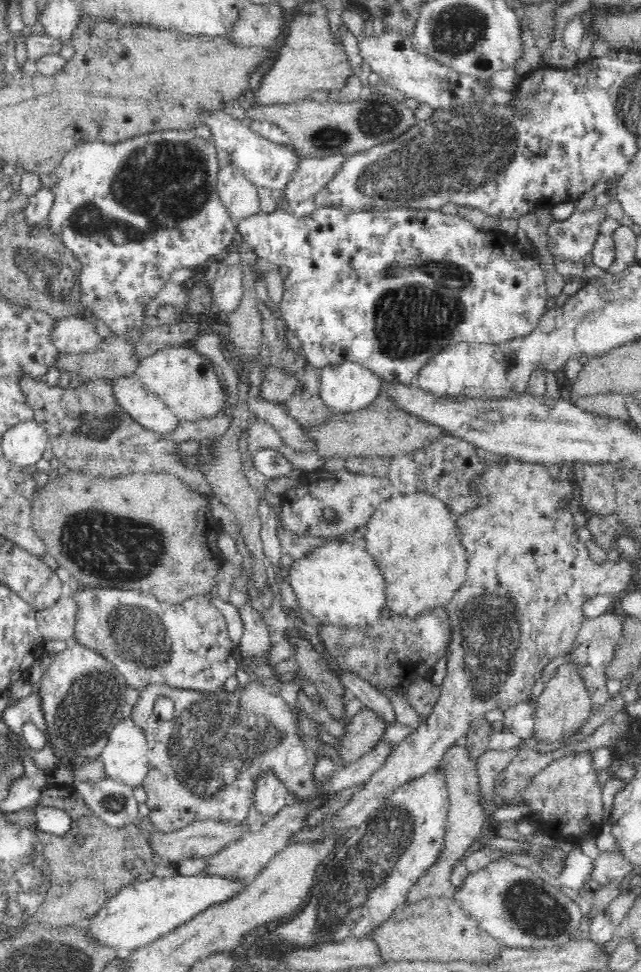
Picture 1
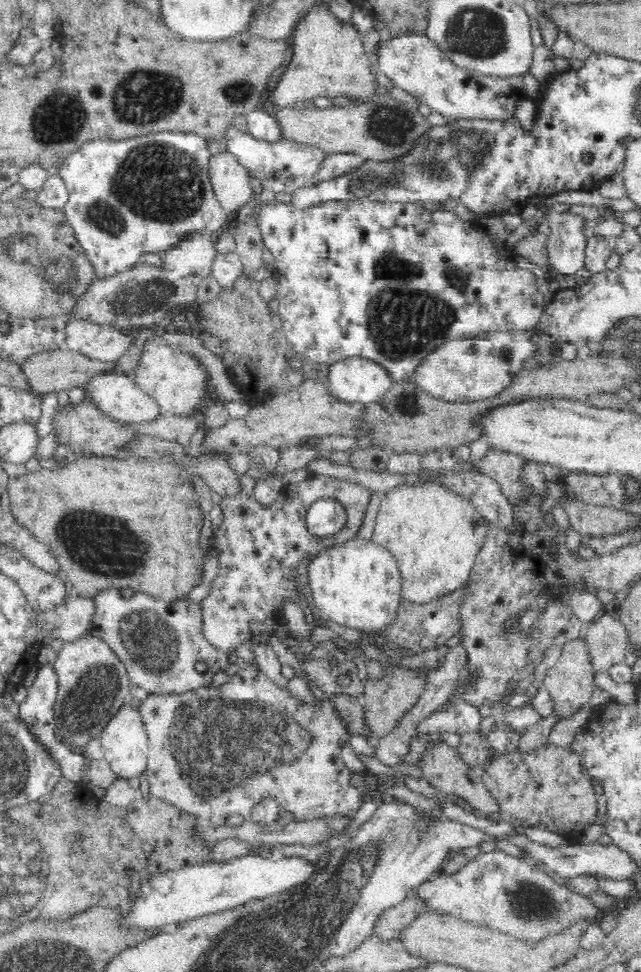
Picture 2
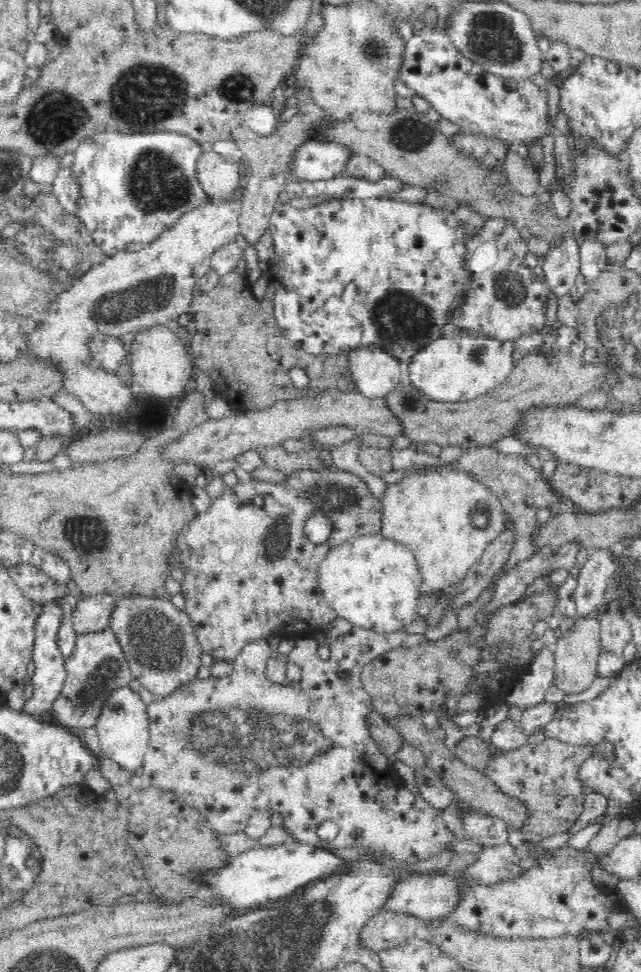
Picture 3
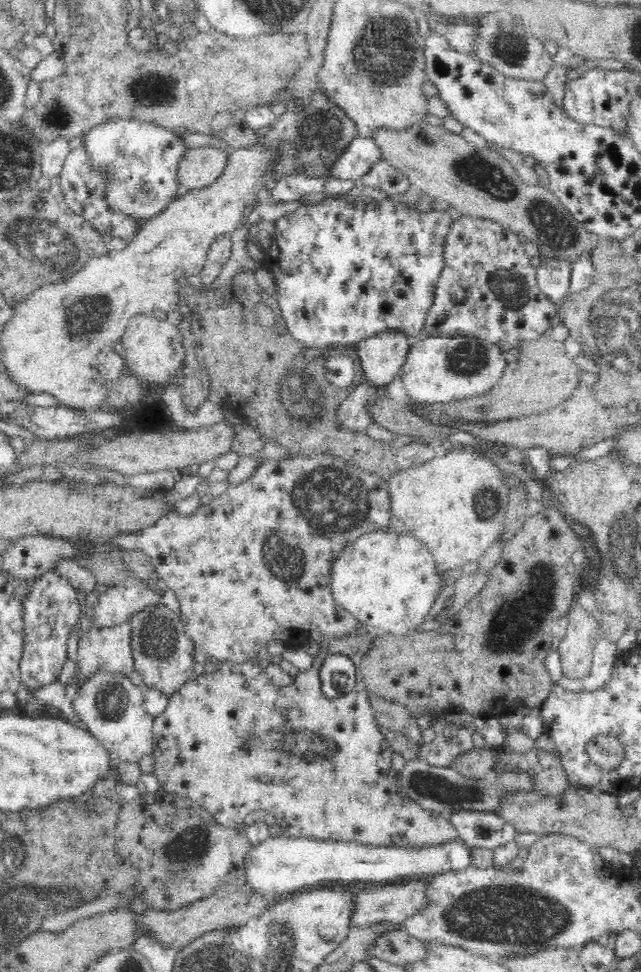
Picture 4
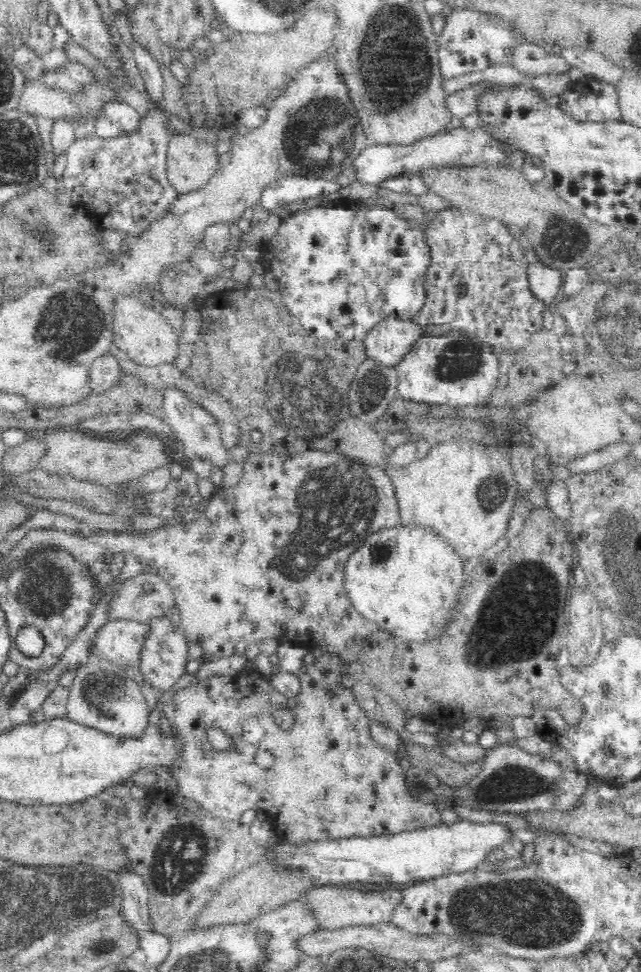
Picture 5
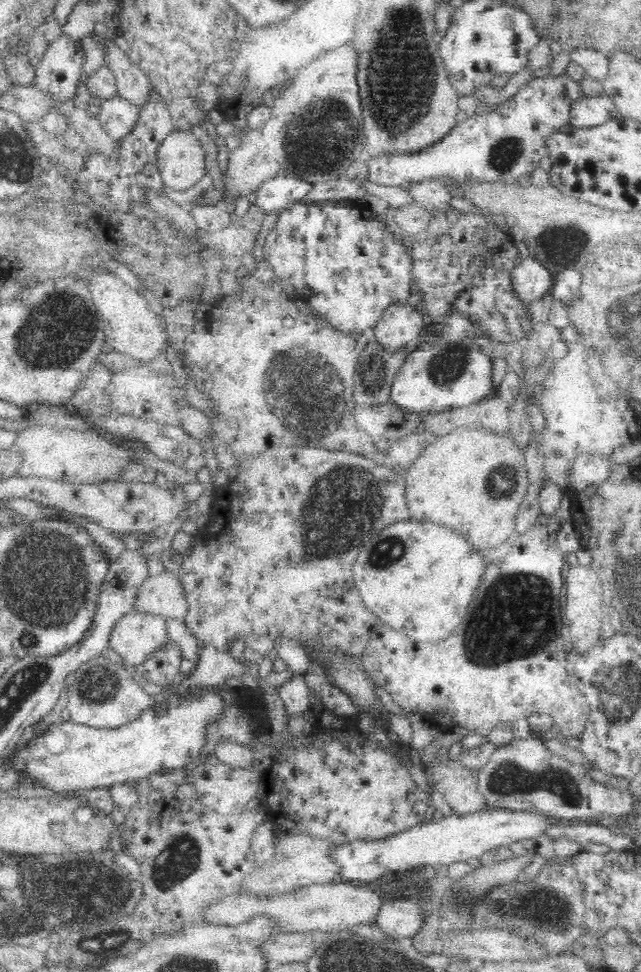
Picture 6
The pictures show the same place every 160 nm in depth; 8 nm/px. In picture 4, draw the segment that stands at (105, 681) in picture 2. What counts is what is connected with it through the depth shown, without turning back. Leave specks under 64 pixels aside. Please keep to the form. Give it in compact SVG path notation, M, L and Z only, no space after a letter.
M130 621L110 627L93 626L81 636L76 658L79 670L77 686L96 669L128 675L135 670L131 626Z

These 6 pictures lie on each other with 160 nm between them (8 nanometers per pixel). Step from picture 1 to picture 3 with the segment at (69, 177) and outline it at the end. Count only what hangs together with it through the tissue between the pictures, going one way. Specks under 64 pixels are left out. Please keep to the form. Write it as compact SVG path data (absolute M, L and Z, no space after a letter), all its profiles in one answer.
M100 131L86 135L74 150L71 163L76 181L82 185L82 198L76 216L85 224L96 246L106 256L128 248L132 242L143 244L154 240L179 214L198 206L206 194L195 175L195 164L202 152L192 136L176 131Z

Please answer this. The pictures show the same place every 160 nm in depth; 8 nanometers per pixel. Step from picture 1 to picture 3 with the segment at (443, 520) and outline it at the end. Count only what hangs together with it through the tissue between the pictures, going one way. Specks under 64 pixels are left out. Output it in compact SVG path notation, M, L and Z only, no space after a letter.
M450 464L450 466L442 466L442 468L428 468L428 470L424 470L424 472L420 472L420 470L410 472L408 476L400 478L396 484L392 484L392 486L387 487L382 496L381 533L384 537L393 538L395 541L409 546L410 549L414 551L414 555L416 555L416 558L418 559L418 565L420 565L422 575L424 575L424 582L422 582L421 586L421 594L429 596L437 594L438 592L444 592L444 590L448 587L460 582L467 574L468 570L472 566L477 565L486 548L490 546L490 543L502 532L502 529L506 527L505 517L504 506L502 506L500 498L492 492L492 489L490 489L486 483L483 483L480 479L474 477L470 472L460 470L456 464Z

